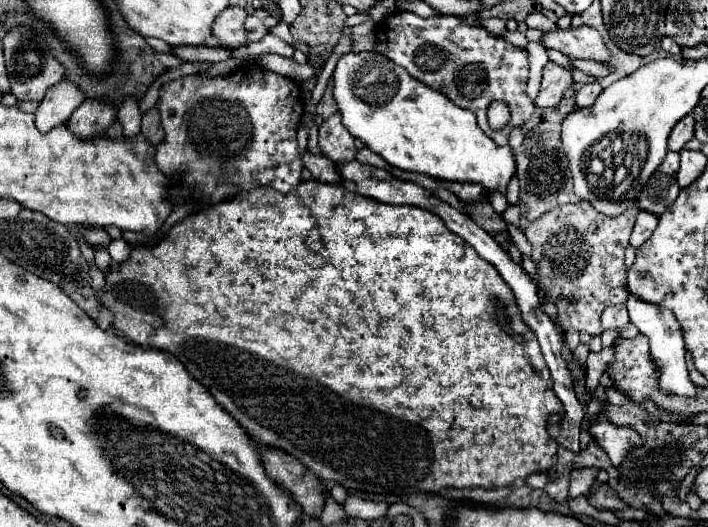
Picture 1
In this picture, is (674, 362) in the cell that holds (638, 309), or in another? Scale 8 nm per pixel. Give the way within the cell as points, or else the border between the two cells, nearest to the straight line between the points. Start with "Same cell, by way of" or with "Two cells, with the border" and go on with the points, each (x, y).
Same cell, by way of (659, 333)

